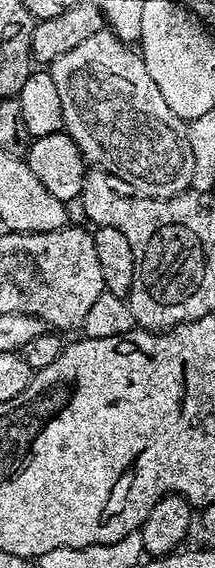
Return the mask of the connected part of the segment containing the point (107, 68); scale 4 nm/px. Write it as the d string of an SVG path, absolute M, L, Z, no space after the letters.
M110 30L91 34L87 42L79 42L75 50L67 50L67 54L53 61L51 75L59 86L59 98L63 102L65 115L64 127L73 134L82 132L97 147L102 162L106 164L102 165L114 177L142 180L147 187L154 188L149 190L166 196L178 196L180 192L193 188L195 154L191 150L188 123L182 116L177 116L171 106L167 106L167 98L159 94L159 86L155 86L155 78L151 78L144 55L136 47L121 41Z

